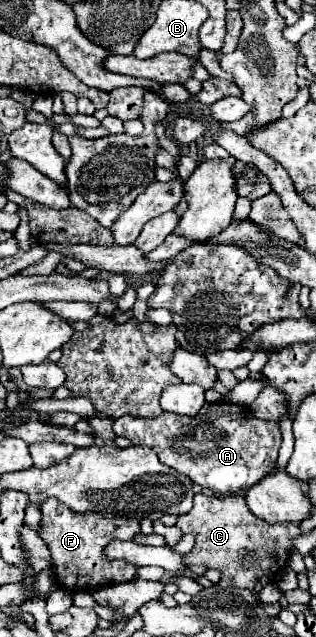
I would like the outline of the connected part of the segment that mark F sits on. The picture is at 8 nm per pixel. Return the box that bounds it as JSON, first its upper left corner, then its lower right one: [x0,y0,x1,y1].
[40,499,140,591]

